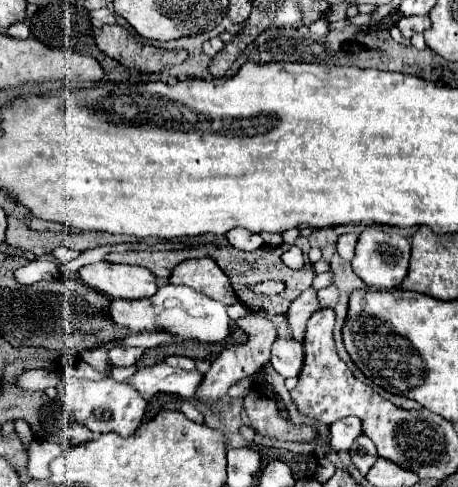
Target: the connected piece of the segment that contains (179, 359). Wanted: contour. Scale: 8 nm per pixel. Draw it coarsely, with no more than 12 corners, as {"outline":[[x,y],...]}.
{"outline":[[171,355],[165,359],[171,367],[187,371],[195,369],[193,359],[183,355]]}

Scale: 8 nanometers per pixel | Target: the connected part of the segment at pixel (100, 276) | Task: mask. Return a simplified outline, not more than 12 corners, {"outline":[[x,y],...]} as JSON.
{"outline":[[137,265],[79,269],[93,289],[123,299],[155,295],[157,277]]}

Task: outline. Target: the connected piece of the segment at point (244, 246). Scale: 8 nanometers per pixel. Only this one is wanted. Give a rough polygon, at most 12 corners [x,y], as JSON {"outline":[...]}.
{"outline":[[231,229],[227,239],[235,249],[255,251],[261,235],[247,229]]}

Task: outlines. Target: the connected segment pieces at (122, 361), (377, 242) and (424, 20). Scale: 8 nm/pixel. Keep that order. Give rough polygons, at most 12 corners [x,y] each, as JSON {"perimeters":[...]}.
{"perimeters":[[[113,347],[109,359],[115,367],[135,365],[143,355],[139,347]],[[365,229],[351,261],[365,285],[395,289],[409,271],[403,235]],[[401,17],[397,27],[403,37],[429,29],[429,17]]]}

